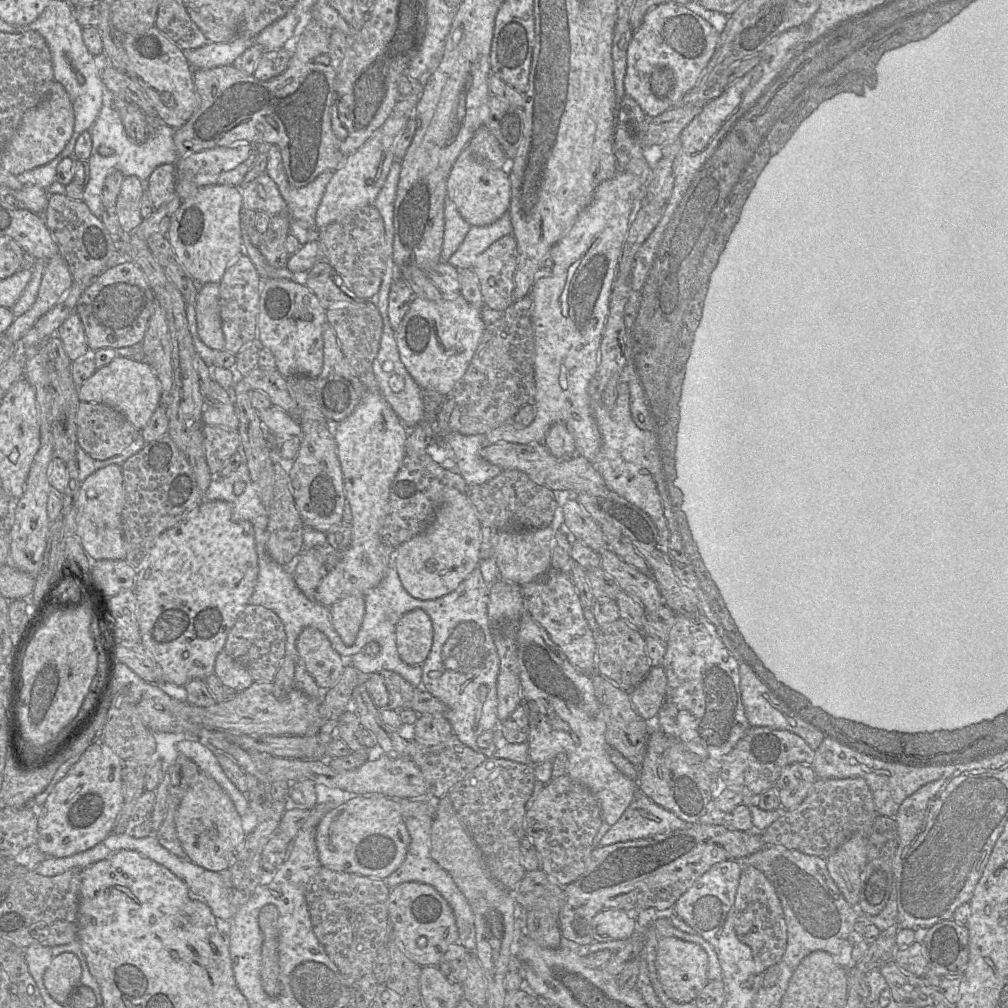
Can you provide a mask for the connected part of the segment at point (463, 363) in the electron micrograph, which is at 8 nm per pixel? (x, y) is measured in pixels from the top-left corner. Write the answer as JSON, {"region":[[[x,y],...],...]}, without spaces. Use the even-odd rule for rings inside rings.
{"region":[[[461,295],[452,300],[442,298],[439,301],[417,297],[411,303],[396,332],[396,341],[402,363],[422,391],[436,391],[446,396],[465,375],[487,327],[482,320],[481,310]]]}

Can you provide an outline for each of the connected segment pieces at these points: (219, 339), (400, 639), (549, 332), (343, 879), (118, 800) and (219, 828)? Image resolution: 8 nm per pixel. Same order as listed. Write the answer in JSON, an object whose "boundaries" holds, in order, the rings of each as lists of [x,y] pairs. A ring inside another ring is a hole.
{"boundaries":[[[[219,284],[200,286],[195,304],[197,333],[201,341],[211,349],[222,351],[225,337],[222,331],[219,305]]],[[[422,609],[406,612],[397,623],[397,650],[406,664],[422,665],[430,653],[433,638],[431,618]]],[[[618,170],[615,176],[598,186],[590,205],[579,214],[569,230],[551,248],[528,295],[533,301],[536,382],[533,403],[537,409],[536,417],[524,428],[508,422],[491,430],[485,435],[489,444],[542,443],[550,428],[555,423],[562,422],[574,438],[576,454],[591,462],[596,459],[602,446],[602,437],[591,411],[588,386],[598,372],[600,346],[623,245],[633,216],[644,200],[646,192],[646,174],[634,175]]],[[[322,866],[306,886],[305,899],[312,930],[348,987],[372,973],[378,951],[389,941],[389,891],[384,880]]],[[[103,742],[89,747],[48,795],[43,805],[26,805],[38,817],[36,845],[49,857],[63,858],[88,850],[113,832],[123,805],[121,763]]],[[[201,770],[197,782],[188,790],[178,807],[176,829],[186,858],[212,871],[230,868],[246,837],[242,816],[236,811],[229,795]]]]}

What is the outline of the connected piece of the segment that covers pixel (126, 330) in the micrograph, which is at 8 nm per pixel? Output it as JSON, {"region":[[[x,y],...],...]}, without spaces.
{"region":[[[128,261],[105,269],[86,287],[75,307],[89,350],[95,352],[141,345],[155,303],[156,298],[137,264]]]}

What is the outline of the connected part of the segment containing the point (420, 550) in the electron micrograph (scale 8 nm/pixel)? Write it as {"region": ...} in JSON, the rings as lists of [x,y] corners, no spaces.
{"region":[[[448,490],[428,528],[397,548],[394,567],[403,587],[412,597],[421,600],[438,599],[455,591],[479,566],[481,544],[482,526],[469,498],[458,490]]]}

